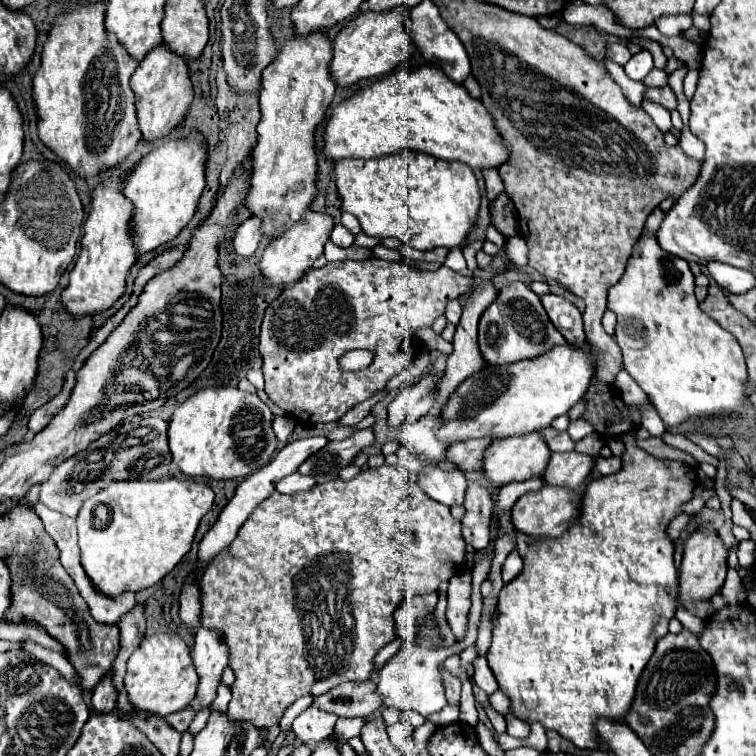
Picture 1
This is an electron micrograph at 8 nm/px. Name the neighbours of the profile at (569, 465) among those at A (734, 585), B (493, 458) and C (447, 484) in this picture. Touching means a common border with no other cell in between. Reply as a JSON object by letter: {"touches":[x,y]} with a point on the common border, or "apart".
{"A":"apart","B":{"touches":[546,464]},"C":"apart"}

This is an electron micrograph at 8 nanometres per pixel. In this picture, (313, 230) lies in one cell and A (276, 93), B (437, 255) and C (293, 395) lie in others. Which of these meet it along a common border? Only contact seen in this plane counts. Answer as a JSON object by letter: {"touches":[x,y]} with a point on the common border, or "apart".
{"A":{"touches":[290,226]},"B":"apart","C":{"touches":[299,279]}}

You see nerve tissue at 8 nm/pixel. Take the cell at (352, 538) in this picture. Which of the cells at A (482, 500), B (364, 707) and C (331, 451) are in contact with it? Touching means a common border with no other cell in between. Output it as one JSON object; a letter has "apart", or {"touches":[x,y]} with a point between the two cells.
{"A":{"touches":[461,532]},"B":{"touches":[345,681]},"C":{"touches":[328,481]}}

